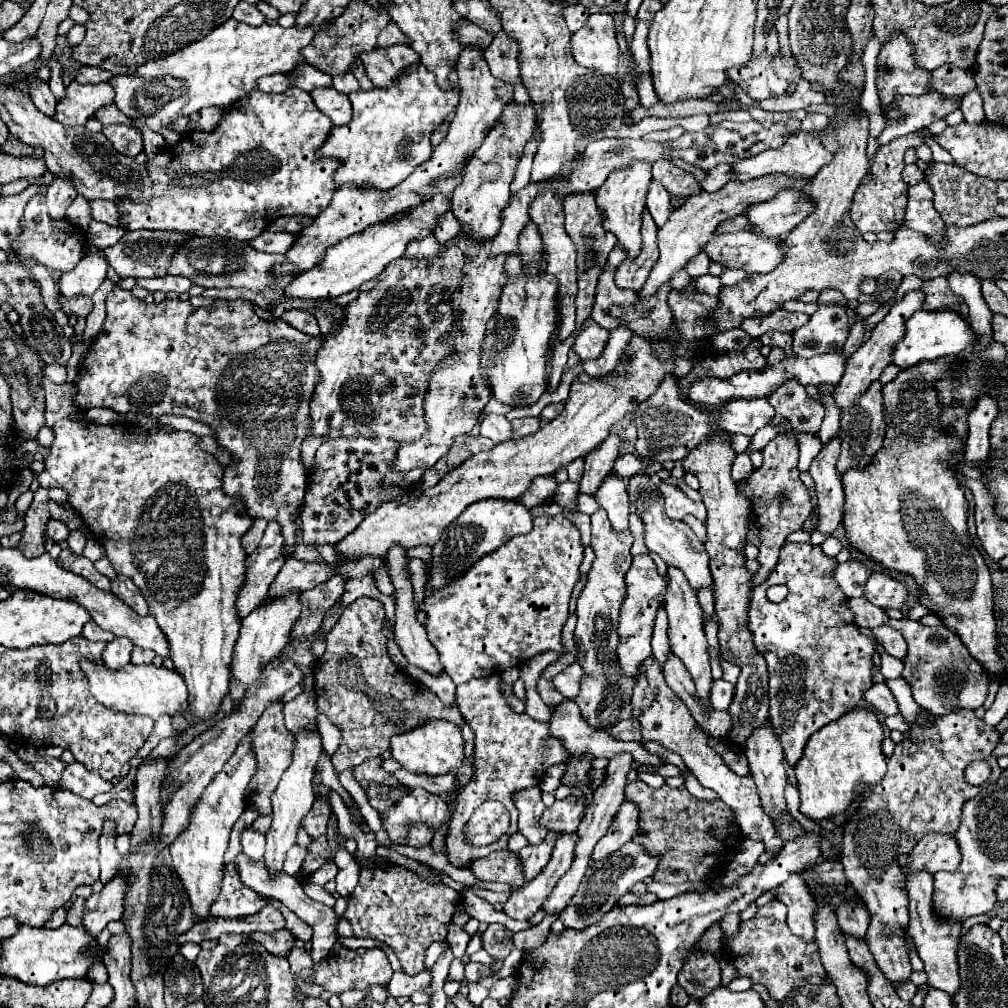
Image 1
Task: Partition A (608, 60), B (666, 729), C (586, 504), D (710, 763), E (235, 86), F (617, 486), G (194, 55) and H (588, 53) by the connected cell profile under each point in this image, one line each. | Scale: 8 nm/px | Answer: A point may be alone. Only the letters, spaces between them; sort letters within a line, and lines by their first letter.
A H
B D
C
E G
F

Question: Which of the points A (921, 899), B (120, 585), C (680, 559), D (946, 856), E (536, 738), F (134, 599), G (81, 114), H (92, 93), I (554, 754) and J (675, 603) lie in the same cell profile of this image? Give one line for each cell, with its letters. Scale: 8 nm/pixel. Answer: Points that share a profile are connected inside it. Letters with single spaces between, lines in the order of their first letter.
A
B F
C
D
E I
G H
J

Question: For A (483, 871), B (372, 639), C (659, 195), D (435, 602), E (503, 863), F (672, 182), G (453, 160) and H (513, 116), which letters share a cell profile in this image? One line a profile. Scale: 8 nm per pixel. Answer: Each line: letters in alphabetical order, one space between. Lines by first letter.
A E
B
C
D
F
G
H

